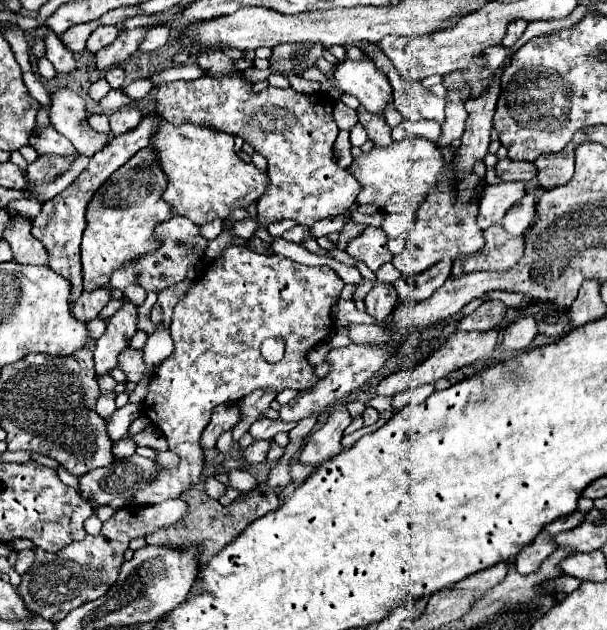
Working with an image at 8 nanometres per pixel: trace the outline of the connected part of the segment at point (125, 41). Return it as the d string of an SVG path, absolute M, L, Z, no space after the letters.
M135 28L135 30L121 32L111 46L107 46L95 54L97 70L107 70L109 66L121 66L137 50L145 32L147 32L147 28Z

